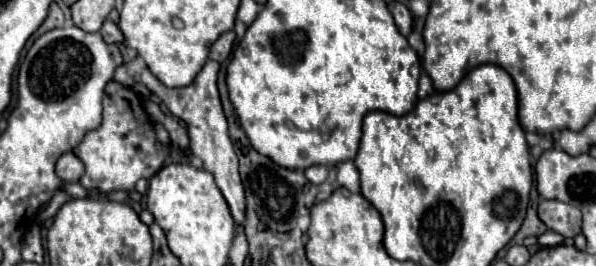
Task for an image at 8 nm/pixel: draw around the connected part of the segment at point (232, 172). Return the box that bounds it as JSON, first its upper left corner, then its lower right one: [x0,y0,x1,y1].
[140,60,246,224]

